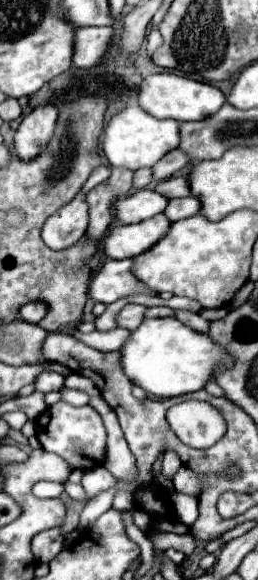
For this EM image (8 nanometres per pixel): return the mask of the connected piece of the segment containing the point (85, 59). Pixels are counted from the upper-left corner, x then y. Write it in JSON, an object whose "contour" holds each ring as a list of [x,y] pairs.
{"contour":[[[81,27],[75,33],[75,67],[95,67],[103,55],[107,55],[113,39],[113,27]]]}

